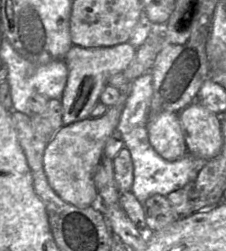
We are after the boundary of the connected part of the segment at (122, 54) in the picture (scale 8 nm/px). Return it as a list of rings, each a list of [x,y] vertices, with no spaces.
[[[130,42],[98,47],[72,45],[64,58],[68,68],[68,78],[61,99],[64,125],[91,117],[91,111],[99,101],[100,94],[108,83],[108,78],[123,72],[134,59],[136,50],[137,48]]]

